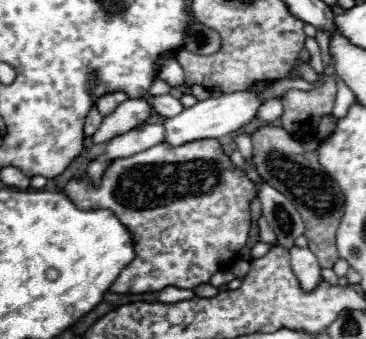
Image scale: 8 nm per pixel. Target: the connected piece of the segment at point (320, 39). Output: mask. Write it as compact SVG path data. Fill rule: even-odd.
M318 30L318 32L316 32L316 42L320 44L324 64L326 64L326 66L330 66L330 60L328 60L328 44L330 44L330 36L326 34L326 30Z

